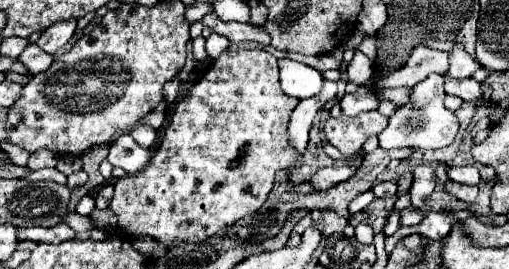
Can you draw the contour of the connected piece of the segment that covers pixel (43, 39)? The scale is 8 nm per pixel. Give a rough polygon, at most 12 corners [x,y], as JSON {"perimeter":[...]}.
{"perimeter":[[76,19],[56,21],[38,47],[54,55],[76,31]]}

